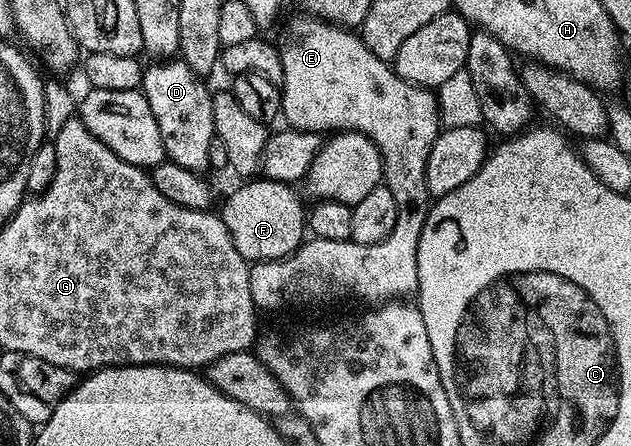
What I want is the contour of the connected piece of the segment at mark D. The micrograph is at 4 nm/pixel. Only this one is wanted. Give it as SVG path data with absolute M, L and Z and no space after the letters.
M157 60L144 67L139 87L151 104L151 116L159 124L159 136L163 136L165 157L196 174L208 171L209 149L215 137L213 94L204 86L202 75L196 74L187 63L180 60Z

